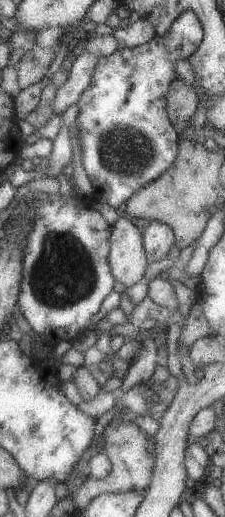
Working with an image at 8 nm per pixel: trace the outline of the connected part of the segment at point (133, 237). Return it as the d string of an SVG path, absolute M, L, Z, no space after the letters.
M117 217L110 224L107 260L113 278L125 289L135 284L147 268L142 234L127 218Z

